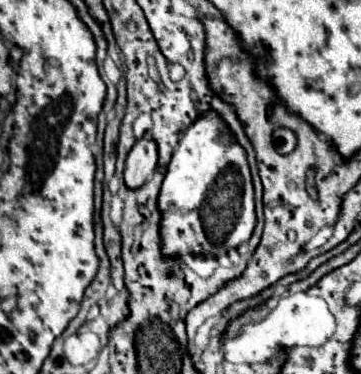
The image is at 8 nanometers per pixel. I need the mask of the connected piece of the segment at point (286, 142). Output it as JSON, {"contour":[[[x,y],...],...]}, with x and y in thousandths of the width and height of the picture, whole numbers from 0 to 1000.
{"contour":[[[773,342],[773,348],[762,348],[756,385],[762,385],[762,396],[767,396],[773,412],[801,412],[801,406],[812,406],[812,396],[823,385],[823,369],[817,369],[817,358],[806,348]]]}

